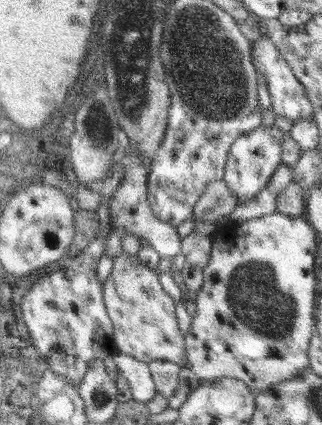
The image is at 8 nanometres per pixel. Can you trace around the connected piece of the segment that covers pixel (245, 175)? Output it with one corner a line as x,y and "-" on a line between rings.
261,126
242,134
229,149
223,180
229,185
231,192
243,204
256,196
267,186
268,179
273,176
277,167
282,164
282,140
284,133
277,126

